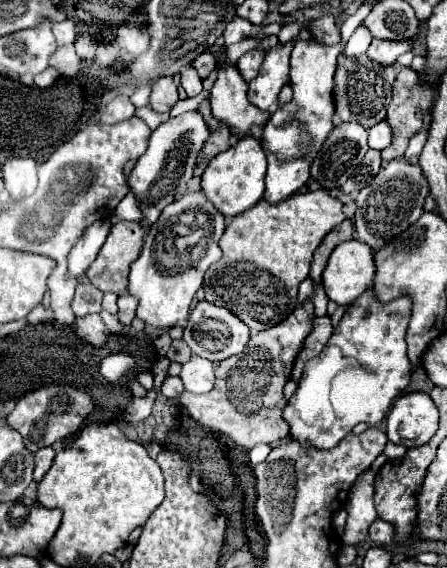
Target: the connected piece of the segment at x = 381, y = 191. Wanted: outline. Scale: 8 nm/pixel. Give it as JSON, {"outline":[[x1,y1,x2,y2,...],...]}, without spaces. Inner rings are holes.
{"outline":[[392,160,384,164,382,172,370,182,370,186,362,188,356,204,356,234,360,240,364,240,372,250,386,244,396,234,404,232,412,222,416,222,422,216,424,198,428,196,428,182,418,168,418,164,408,164,404,160]]}

